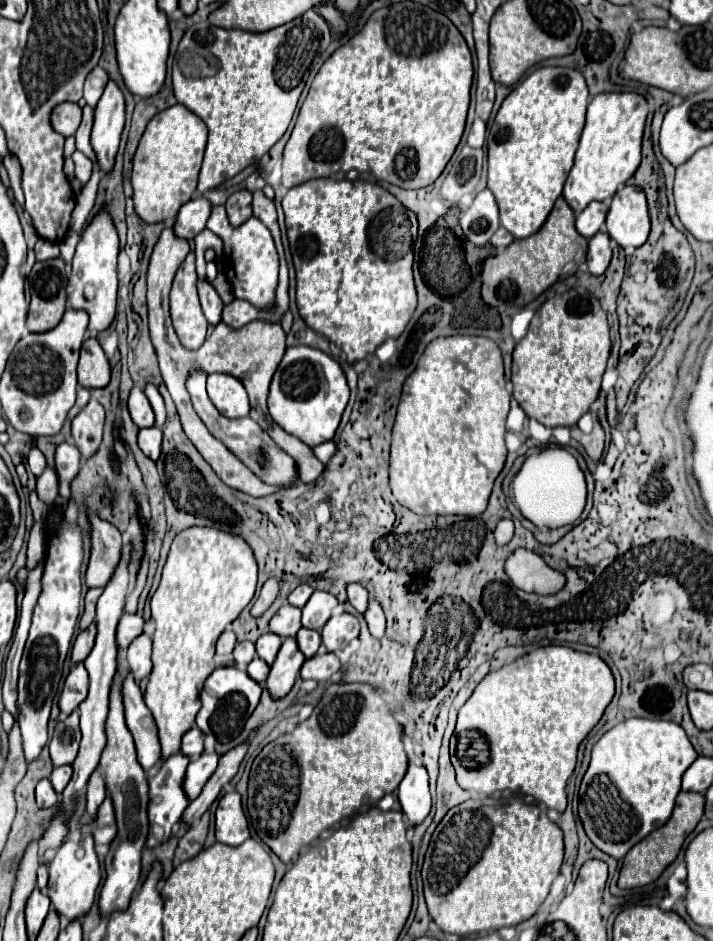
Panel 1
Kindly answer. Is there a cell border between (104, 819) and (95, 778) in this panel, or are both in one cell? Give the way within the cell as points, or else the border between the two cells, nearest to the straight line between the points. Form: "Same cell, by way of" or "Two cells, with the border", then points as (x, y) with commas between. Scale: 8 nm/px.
Two cells, with the border (90, 818), (95, 818), (98, 807), (100, 807), (100, 805), (104, 802), (104, 799), (107, 797), (107, 792)

